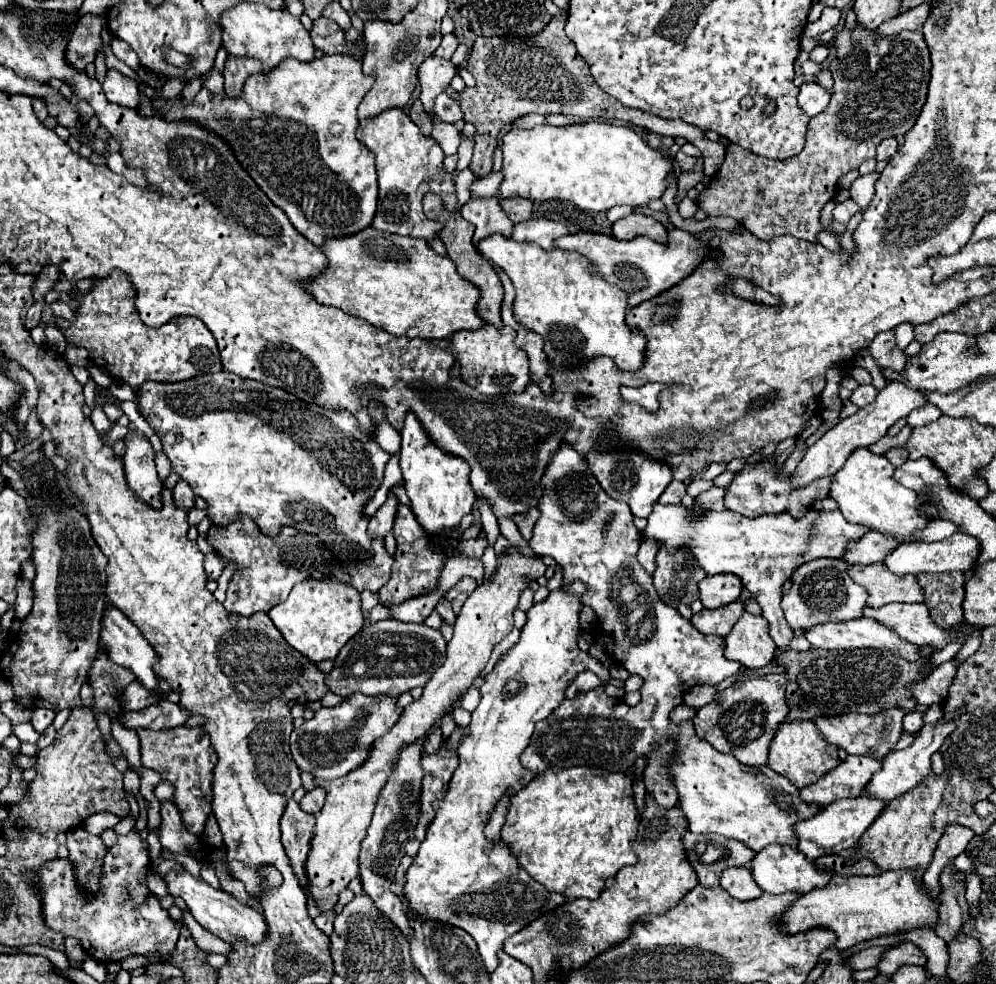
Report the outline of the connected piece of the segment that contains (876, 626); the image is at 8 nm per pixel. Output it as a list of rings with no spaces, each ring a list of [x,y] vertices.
[[[858,618],[858,620],[848,620],[848,622],[838,622],[838,624],[822,624],[806,630],[806,638],[814,648],[824,648],[824,650],[854,650],[854,648],[872,648],[872,650],[892,650],[904,656],[908,662],[916,662],[920,648],[916,644],[908,644],[902,636],[896,636],[892,628],[886,624],[880,624],[878,620],[868,620],[868,618]]]

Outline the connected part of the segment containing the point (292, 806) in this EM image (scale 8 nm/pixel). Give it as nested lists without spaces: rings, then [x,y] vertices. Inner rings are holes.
[[[290,800],[284,808],[280,824],[282,824],[282,844],[292,862],[294,874],[298,876],[304,892],[308,892],[308,876],[304,872],[304,864],[306,864],[306,858],[310,852],[314,816],[302,812],[300,804],[296,800]]]

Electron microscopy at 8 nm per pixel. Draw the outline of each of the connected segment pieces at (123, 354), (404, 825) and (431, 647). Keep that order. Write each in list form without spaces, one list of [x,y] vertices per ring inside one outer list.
[[[112,270],[108,276],[96,278],[96,288],[92,288],[88,296],[76,296],[76,292],[72,292],[72,298],[78,302],[76,320],[60,324],[66,336],[66,342],[86,348],[90,352],[90,362],[94,366],[98,366],[100,370],[108,370],[110,376],[130,384],[134,392],[140,392],[142,384],[148,380],[180,382],[180,380],[188,380],[200,374],[214,374],[222,370],[216,340],[210,336],[210,330],[202,324],[202,320],[196,320],[194,316],[178,316],[178,320],[170,320],[170,324],[164,324],[160,328],[146,326],[138,318],[138,312],[134,306],[134,286],[128,282],[122,270]]]
[[[420,738],[418,742],[406,746],[402,752],[400,752],[400,760],[398,764],[394,766],[394,772],[392,776],[388,778],[386,786],[382,788],[380,796],[378,796],[378,802],[376,802],[376,810],[374,810],[374,816],[372,816],[372,824],[368,828],[368,836],[364,838],[364,844],[360,848],[360,880],[362,880],[362,888],[364,892],[372,898],[374,906],[378,912],[382,912],[388,920],[392,920],[392,924],[396,924],[400,928],[400,932],[406,936],[406,940],[412,940],[412,930],[408,928],[408,916],[406,912],[402,910],[402,902],[396,894],[390,892],[390,884],[394,880],[394,872],[400,864],[400,858],[404,856],[404,844],[414,838],[414,828],[416,828],[416,822],[418,822],[418,804],[420,804],[420,780],[422,780],[422,770],[420,770],[420,754],[422,754],[422,742],[424,738]]]
[[[380,620],[366,624],[352,640],[340,650],[334,670],[326,676],[326,684],[340,696],[362,692],[366,696],[398,698],[416,686],[424,686],[432,676],[434,664],[446,656],[440,630],[426,624],[412,624],[400,620]]]

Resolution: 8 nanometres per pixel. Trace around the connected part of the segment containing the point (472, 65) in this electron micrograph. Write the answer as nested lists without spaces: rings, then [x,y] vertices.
[[[552,18],[552,22],[544,28],[542,34],[532,38],[478,38],[466,60],[466,68],[476,80],[474,88],[464,88],[458,94],[458,104],[464,112],[464,120],[476,126],[474,156],[470,168],[476,176],[486,176],[492,170],[492,152],[498,144],[498,134],[504,124],[536,112],[536,114],[566,114],[578,118],[602,118],[602,120],[618,120],[636,126],[652,128],[662,136],[684,136],[702,152],[704,174],[712,178],[720,164],[724,162],[726,148],[720,142],[712,142],[704,136],[704,130],[698,126],[688,126],[682,120],[664,120],[654,114],[628,108],[620,104],[616,98],[608,96],[594,82],[588,64],[578,54],[572,40],[564,34],[564,18]]]

